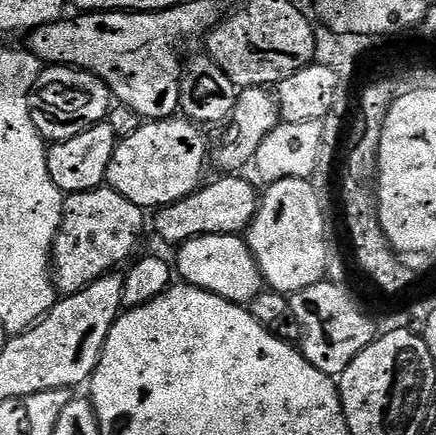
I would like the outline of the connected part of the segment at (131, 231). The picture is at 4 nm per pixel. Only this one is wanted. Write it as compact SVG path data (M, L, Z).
M102 187L68 194L51 258L53 286L58 294L78 293L95 279L110 276L116 265L124 266L134 256L133 248L144 225L146 228L147 217L142 209L114 189Z

